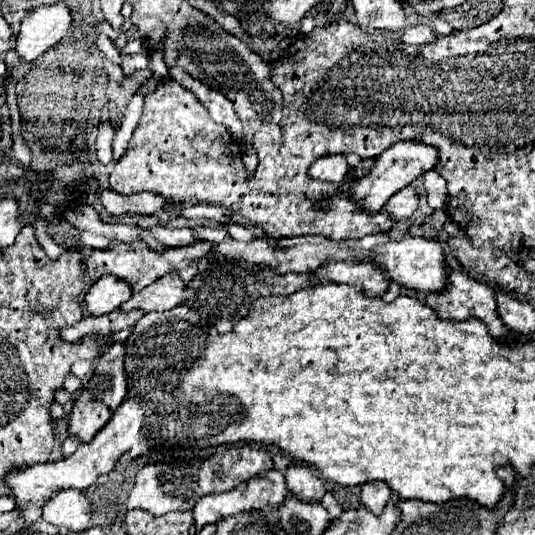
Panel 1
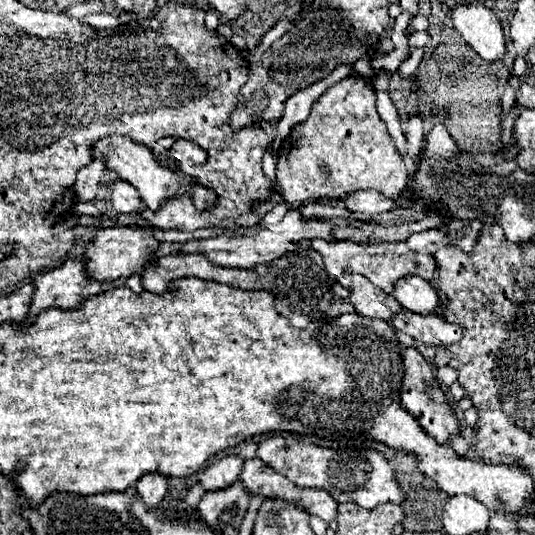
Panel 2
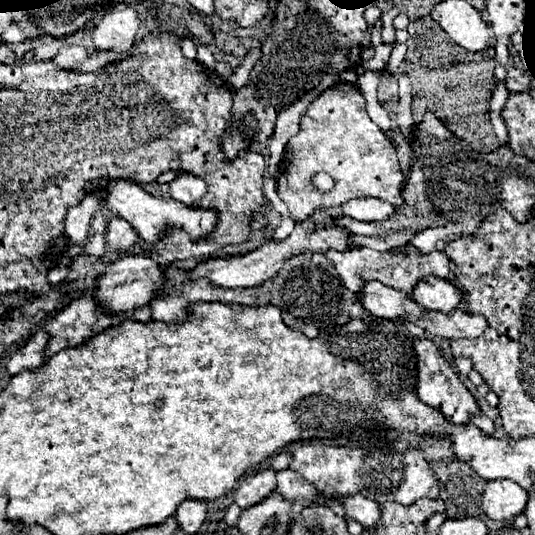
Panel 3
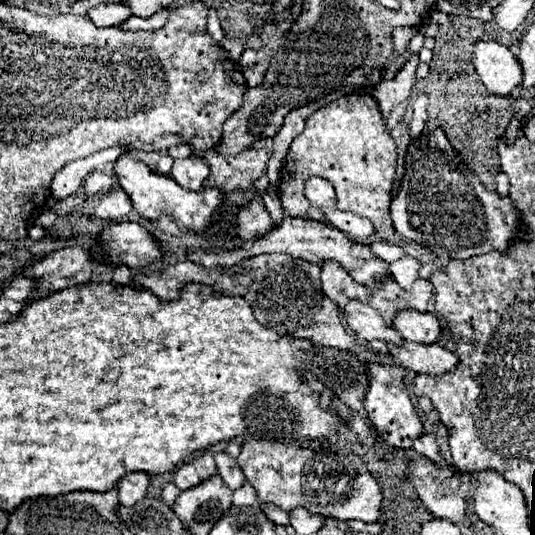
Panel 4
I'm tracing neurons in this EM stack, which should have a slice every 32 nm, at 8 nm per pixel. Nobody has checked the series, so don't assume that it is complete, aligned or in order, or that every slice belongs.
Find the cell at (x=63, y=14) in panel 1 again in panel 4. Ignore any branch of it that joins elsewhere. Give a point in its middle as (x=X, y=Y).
(x=500, y=72)

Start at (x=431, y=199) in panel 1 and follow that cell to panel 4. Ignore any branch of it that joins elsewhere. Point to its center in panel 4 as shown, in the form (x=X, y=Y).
(x=68, y=183)

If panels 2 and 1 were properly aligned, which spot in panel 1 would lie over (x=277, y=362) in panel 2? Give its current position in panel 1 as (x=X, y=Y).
(x=248, y=369)

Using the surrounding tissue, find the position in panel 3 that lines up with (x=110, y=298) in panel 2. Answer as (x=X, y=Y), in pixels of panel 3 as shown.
(x=119, y=334)

